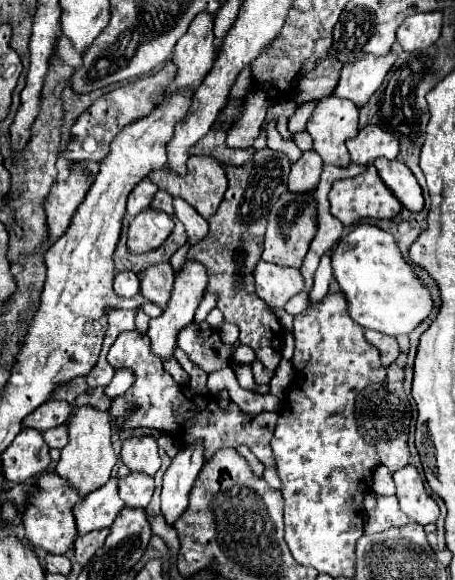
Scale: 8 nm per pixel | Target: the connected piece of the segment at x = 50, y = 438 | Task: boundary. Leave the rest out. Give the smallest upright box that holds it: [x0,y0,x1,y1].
[42,424,68,450]

